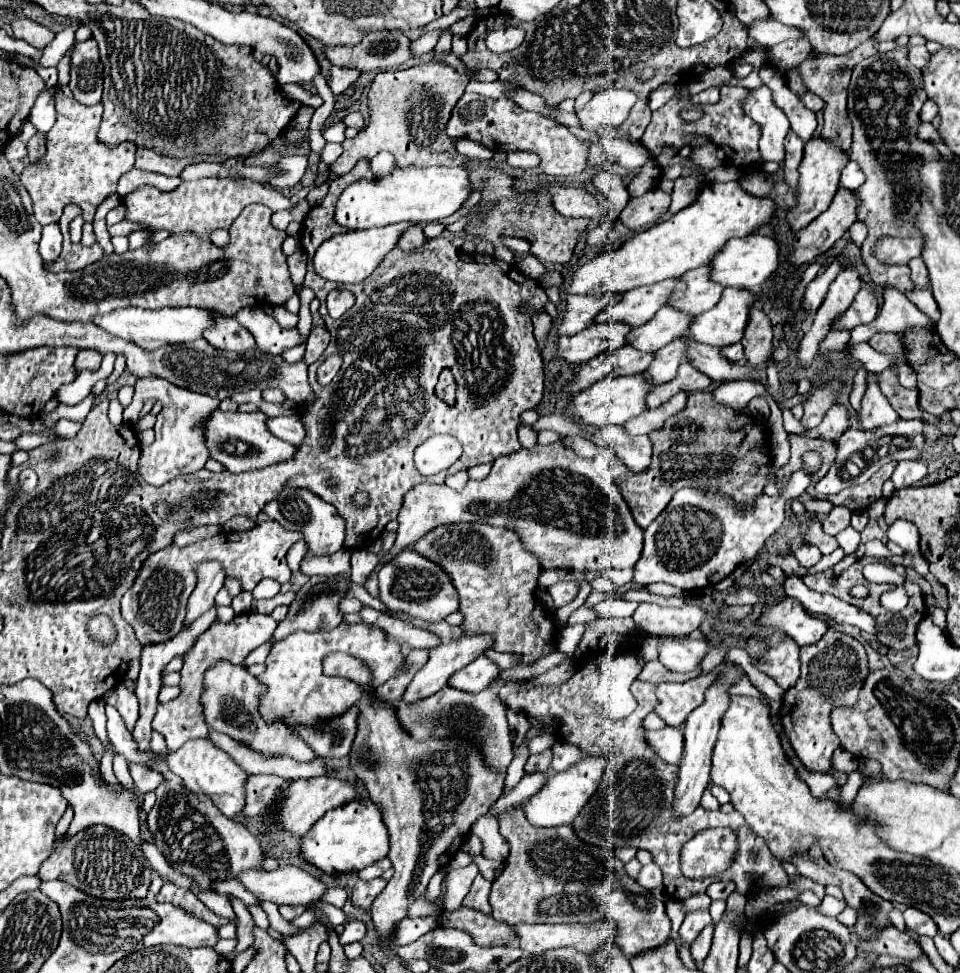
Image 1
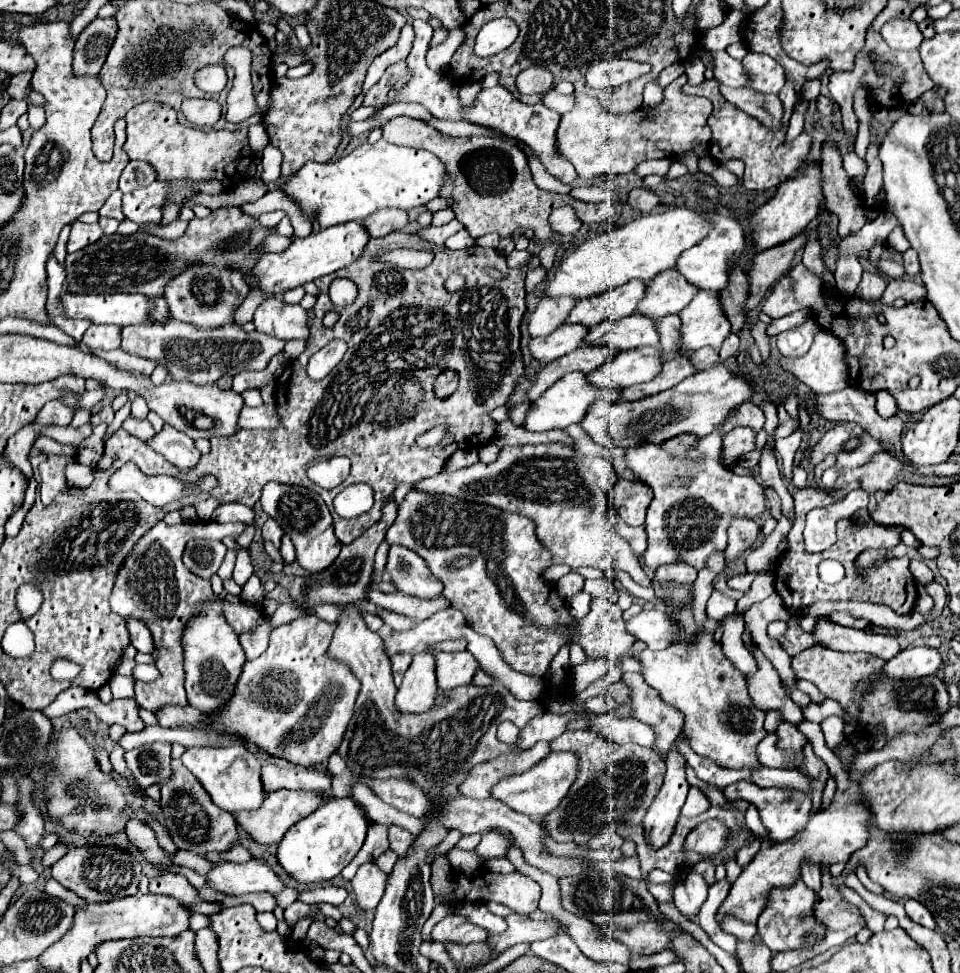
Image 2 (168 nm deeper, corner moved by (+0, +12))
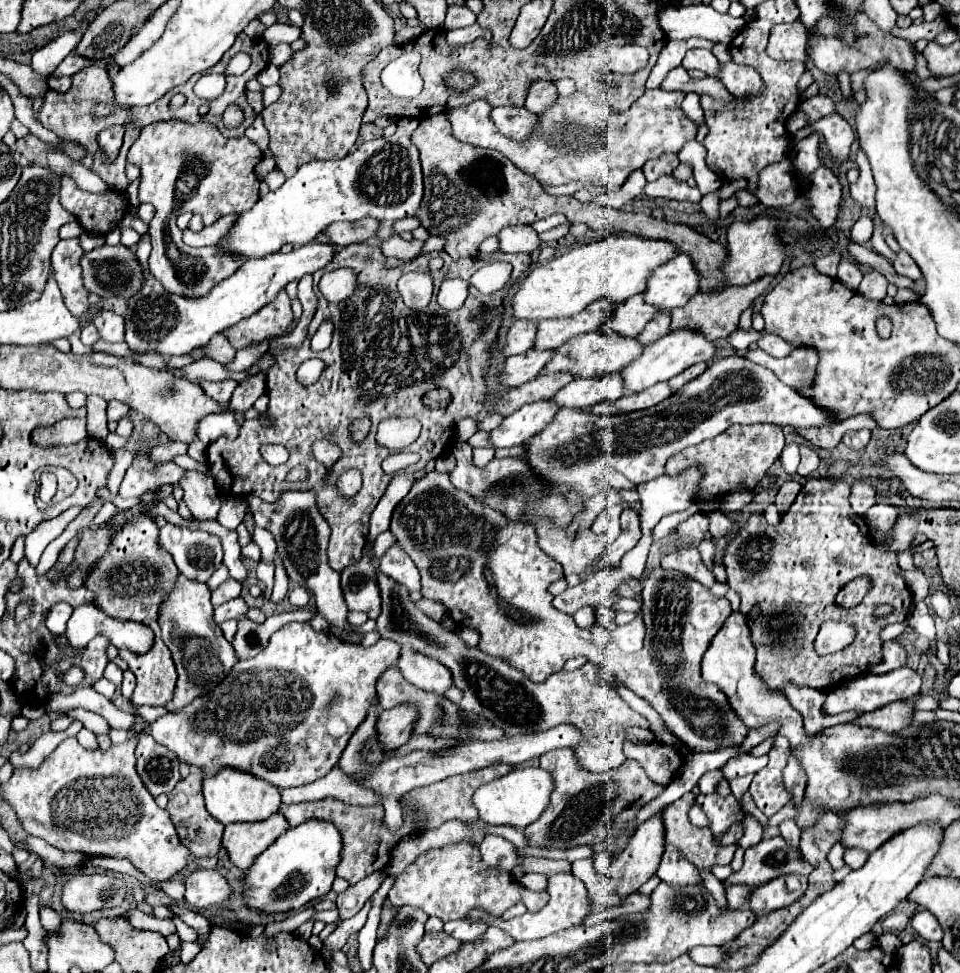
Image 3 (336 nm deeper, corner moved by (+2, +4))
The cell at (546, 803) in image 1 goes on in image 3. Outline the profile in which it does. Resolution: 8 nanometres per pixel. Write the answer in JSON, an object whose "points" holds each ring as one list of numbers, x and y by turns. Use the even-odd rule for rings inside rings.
{"points":[[516,767,506,777,500,777,498,781,492,781,484,787,480,787,474,793,474,805,478,809,478,815,482,821,490,825,514,825,514,827,528,827,534,823,550,805,550,795,554,791,554,777,550,771,542,767]]}

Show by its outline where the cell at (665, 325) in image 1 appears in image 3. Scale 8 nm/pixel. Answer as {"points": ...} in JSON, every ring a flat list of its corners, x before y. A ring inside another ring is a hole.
{"points":[[594,331,594,333,586,333,582,337,572,337,570,341,566,341,566,345,556,349,554,359,550,361,550,365,546,365,546,369,542,369,542,373,556,373,556,371,570,371,576,377,592,377,598,373,612,373,612,371,620,371,624,369,630,361,638,359,644,351,644,345,634,339,634,337,618,337,616,335,608,335,604,331]]}

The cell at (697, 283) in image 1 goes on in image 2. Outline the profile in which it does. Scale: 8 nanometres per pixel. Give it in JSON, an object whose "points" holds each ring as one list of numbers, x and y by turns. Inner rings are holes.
{"points":[[668,269,648,281,648,293,636,307,636,313,650,319,658,319,670,313,678,315,696,293,698,289,686,283,686,279,678,271]]}

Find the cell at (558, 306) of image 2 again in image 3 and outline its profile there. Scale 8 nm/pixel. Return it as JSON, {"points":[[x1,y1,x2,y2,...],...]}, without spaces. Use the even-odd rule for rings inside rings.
{"points":[[526,319,514,321,514,325,506,335,506,345,502,347,504,355,510,357,510,355,526,353,528,349,532,349,536,341,536,333,538,333,536,321,526,321]]}

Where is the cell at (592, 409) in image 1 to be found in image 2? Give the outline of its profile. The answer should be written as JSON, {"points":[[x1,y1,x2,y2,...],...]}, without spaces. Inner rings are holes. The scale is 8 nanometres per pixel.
{"points":[[568,373,564,375,560,381,556,381,556,385,552,385,550,389,546,389,528,409,526,413,526,421,524,421,524,429,528,431,548,431,548,429,564,429,570,423,580,423,586,409,596,401,596,399,604,399,608,397,608,401,620,401,620,389,612,389,612,391,600,391,594,389,592,385,588,385,588,381,584,379,584,373]]}

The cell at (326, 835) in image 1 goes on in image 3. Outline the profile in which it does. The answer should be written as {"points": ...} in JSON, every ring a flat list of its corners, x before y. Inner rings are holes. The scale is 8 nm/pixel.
{"points":[[310,819,280,835,246,871,246,903,266,913,290,911,312,899,324,897,334,883,336,867,342,861,342,833,330,821]]}

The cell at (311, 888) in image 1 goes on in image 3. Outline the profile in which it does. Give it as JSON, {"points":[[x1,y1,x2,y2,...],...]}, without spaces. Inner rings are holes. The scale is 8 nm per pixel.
{"points":[[198,869,186,877,186,901,196,907,214,907,232,895,232,887,224,875,214,869]]}

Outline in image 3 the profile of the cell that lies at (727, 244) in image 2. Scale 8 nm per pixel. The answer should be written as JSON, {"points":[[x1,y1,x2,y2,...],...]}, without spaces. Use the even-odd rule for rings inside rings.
{"points":[[680,253,674,261,658,267,646,285,646,301,666,311,686,305,700,291,700,275,690,255]]}

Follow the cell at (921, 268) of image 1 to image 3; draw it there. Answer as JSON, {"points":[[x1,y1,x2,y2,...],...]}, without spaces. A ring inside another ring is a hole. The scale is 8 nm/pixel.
{"points":[[900,251,900,253,896,253,896,255,894,255,892,267,896,269,896,273,900,273,900,275,904,275,904,277,912,279,912,281,916,281,916,279,920,279,920,277,922,277,922,273,920,273,918,265,914,263,914,259,912,259,906,251]]}

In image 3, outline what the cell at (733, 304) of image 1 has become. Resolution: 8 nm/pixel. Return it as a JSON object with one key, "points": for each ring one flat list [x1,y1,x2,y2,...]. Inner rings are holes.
{"points":[[692,327,674,329,660,341,646,345,642,357,638,357,638,361,632,361,630,365,626,365,626,369,622,369,626,391,634,393,634,391,642,391,642,389,650,387,658,381,670,381,672,377,676,377,690,365,696,365,700,361,710,361,714,357,714,353,716,353,714,343,708,341,700,329,692,329]]}

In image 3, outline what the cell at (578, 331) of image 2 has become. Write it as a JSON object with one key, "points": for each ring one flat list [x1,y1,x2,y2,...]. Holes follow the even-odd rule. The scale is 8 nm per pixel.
{"points":[[530,349,528,353,522,355,514,355,508,357,506,367,504,367,504,375,502,375,502,383,508,387,518,387,524,385,526,381,534,379,554,357,552,349]]}

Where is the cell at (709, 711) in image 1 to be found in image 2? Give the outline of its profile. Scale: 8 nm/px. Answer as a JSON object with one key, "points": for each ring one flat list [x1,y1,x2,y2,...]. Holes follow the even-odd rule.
{"points":[[676,743,666,765,668,765,668,771,664,777,664,785,642,821,644,837,648,837,648,845,652,845,652,849,660,849,670,841,672,829,676,827,680,809,690,789,686,781,686,773,684,773,686,761,676,751]]}

